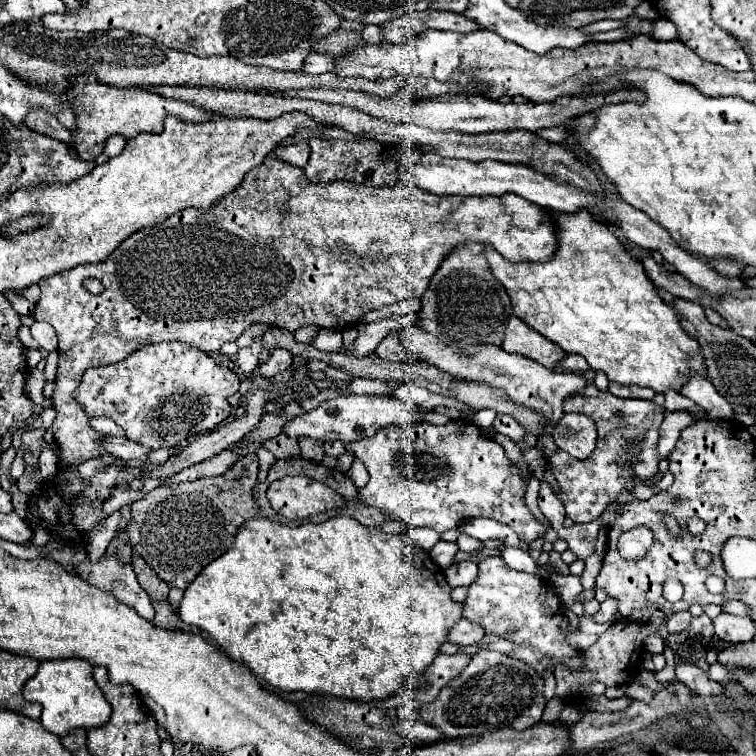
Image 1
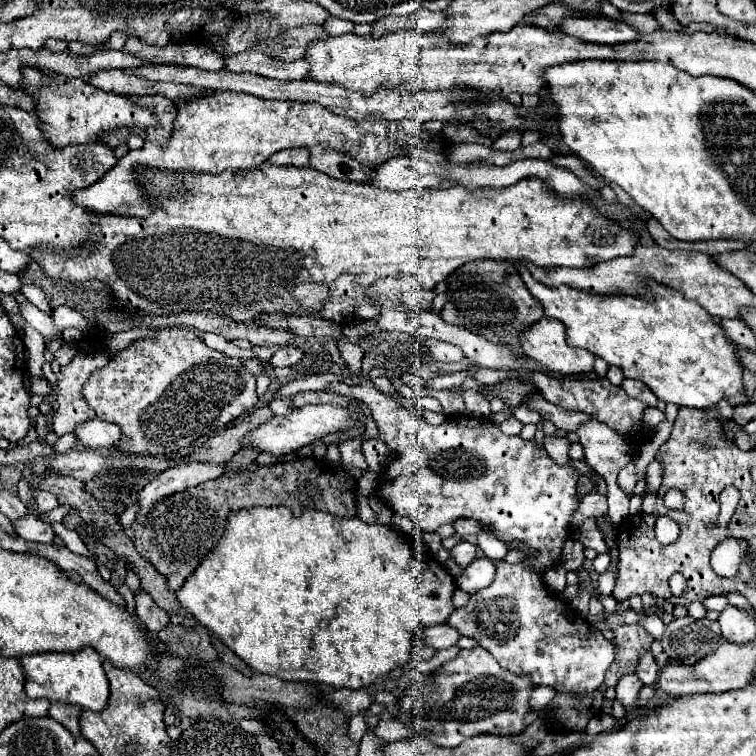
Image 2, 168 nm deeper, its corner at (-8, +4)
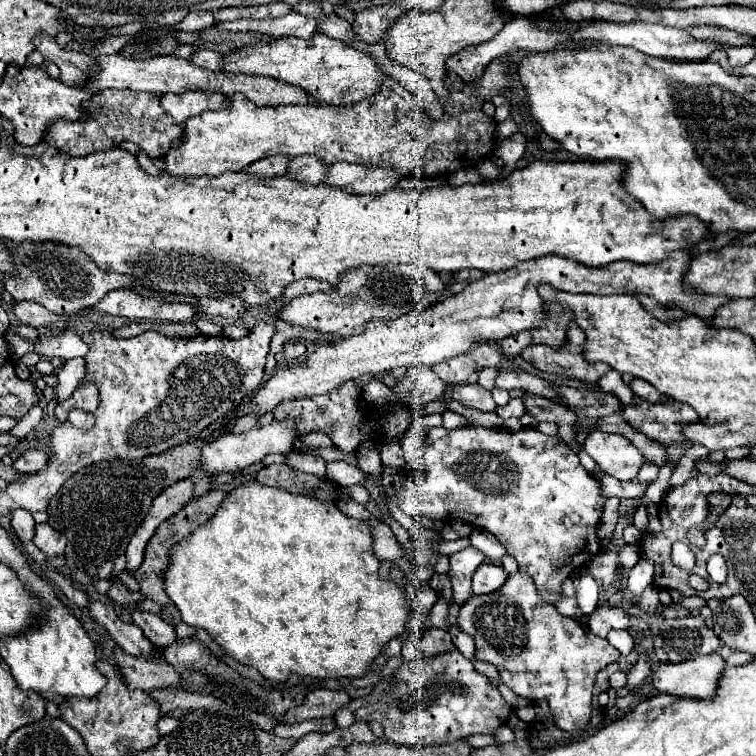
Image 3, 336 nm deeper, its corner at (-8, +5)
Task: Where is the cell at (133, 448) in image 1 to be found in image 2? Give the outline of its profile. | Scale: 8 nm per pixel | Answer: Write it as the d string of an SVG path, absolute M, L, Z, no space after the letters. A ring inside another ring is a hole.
M93 418L81 426L77 426L77 438L85 448L91 450L107 450L107 448L117 448L121 440L121 428L117 424L103 422L99 418Z

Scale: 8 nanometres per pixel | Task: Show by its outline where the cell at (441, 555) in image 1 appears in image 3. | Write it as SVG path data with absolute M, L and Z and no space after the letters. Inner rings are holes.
M467 547L455 555L451 555L451 571L449 579L453 585L453 601L457 605L465 603L471 597L471 577L475 569L485 561L485 553L475 547Z

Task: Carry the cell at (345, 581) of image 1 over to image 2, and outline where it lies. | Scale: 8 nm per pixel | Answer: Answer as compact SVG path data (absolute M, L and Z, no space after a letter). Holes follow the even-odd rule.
M255 506L255 508L245 508L239 510L237 514L229 516L229 526L225 530L225 538L217 544L217 550L205 558L205 562L191 574L189 582L175 592L179 604L191 612L203 626L207 626L227 648L231 648L247 666L251 666L255 672L261 674L273 674L281 680L293 680L293 682L319 682L319 684L329 684L335 688L367 688L381 678L385 678L391 670L405 666L413 654L413 636L417 630L429 628L433 624L447 622L449 614L453 612L453 596L455 582L447 574L447 570L435 560L435 556L427 558L415 558L413 548L407 544L403 534L397 530L383 526L383 524L365 524L359 518L335 518L329 512L319 512L319 510L305 510L301 518L295 518L289 508L273 506Z

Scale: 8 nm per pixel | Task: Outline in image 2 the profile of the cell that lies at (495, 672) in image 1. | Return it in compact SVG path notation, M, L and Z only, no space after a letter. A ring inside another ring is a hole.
M475 646L471 650L461 650L455 660L445 662L433 682L417 684L413 688L409 686L399 696L399 718L411 726L417 736L425 736L439 746L459 746L463 740L477 734L521 734L527 728L525 714L531 712L529 696L533 690L535 684L527 674L509 672L485 648Z

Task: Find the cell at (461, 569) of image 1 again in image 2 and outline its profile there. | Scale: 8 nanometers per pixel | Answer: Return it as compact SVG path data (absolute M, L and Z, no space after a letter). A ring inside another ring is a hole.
M477 558L457 578L457 586L469 594L475 594L477 590L483 590L493 582L493 574L495 574L495 564L489 558Z

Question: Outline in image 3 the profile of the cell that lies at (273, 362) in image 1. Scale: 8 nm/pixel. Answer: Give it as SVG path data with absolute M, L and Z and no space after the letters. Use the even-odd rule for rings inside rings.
M289 341L289 343L285 343L285 359L287 359L287 361L289 361L289 359L299 359L299 357L303 357L305 351L307 351L307 347L305 347L303 343L299 343L299 341Z

